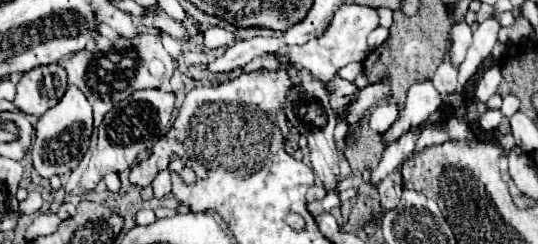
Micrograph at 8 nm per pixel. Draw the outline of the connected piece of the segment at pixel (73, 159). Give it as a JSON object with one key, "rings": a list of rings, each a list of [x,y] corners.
{"rings":[[[68,86],[64,98],[52,110],[42,114],[38,120],[36,140],[32,144],[34,170],[42,178],[50,178],[54,174],[62,176],[66,172],[72,172],[80,162],[80,158],[84,156],[84,152],[88,150],[90,134],[92,134],[92,106],[84,98],[84,94],[76,90],[76,86]]]}

